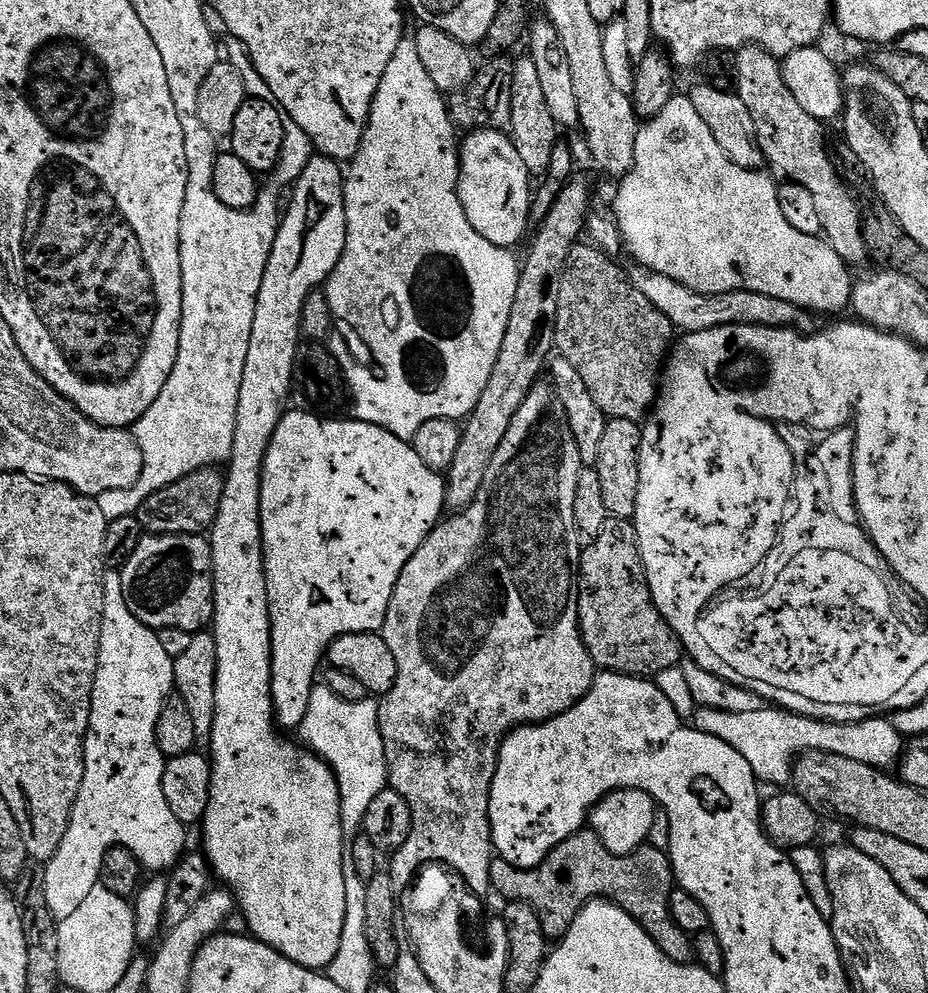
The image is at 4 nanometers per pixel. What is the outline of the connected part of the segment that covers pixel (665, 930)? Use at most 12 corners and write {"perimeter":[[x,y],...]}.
{"perimeter":[[591,830],[537,868],[493,859],[492,888],[563,936],[591,900],[644,927],[666,958],[693,963],[670,914],[667,852],[610,854]]}

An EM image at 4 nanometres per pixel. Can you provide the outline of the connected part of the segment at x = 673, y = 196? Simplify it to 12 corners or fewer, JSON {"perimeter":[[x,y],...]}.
{"perimeter":[[684,94],[641,127],[614,219],[639,267],[813,314],[852,303]]}

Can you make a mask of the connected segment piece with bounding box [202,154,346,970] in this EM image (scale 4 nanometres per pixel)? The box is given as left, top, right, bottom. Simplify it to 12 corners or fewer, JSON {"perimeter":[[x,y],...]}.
{"perimeter":[[313,155],[266,262],[212,523],[215,879],[324,970],[346,918],[340,787],[278,731],[262,470],[302,306],[346,246]]}

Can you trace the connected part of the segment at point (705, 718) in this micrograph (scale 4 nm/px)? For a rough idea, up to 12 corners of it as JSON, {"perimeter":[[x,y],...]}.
{"perimeter":[[775,706],[697,707],[694,727],[750,762],[764,786],[791,785],[806,752],[888,770],[905,737],[876,714],[800,716]]}

